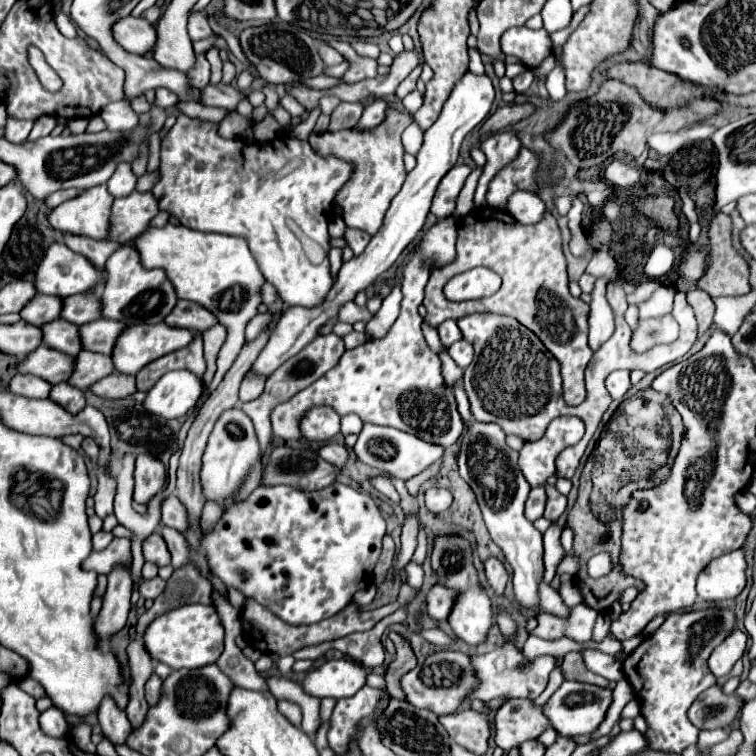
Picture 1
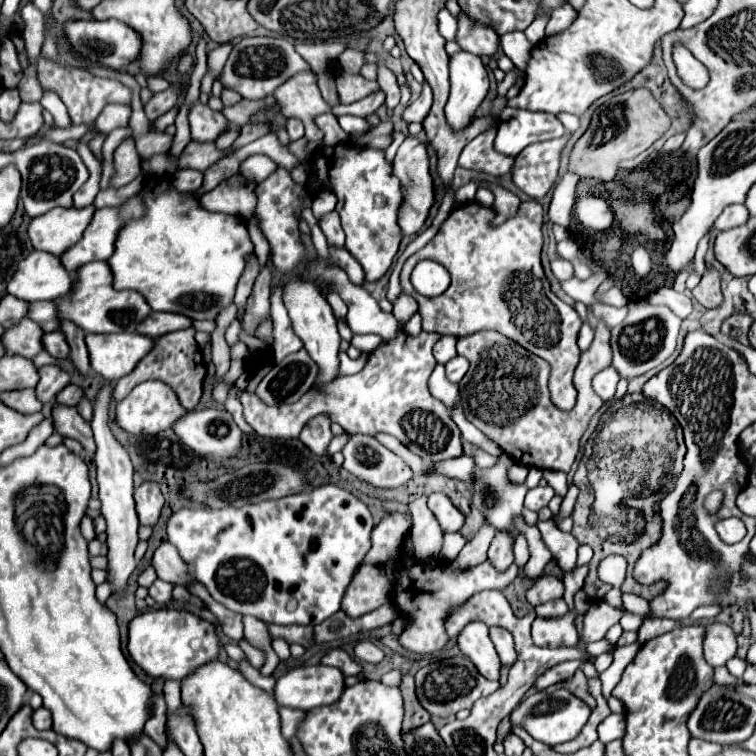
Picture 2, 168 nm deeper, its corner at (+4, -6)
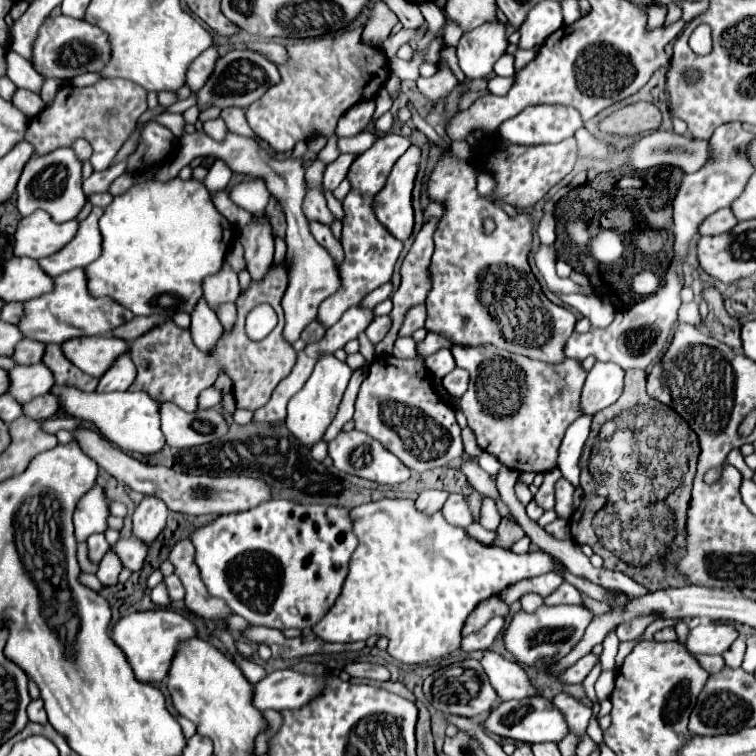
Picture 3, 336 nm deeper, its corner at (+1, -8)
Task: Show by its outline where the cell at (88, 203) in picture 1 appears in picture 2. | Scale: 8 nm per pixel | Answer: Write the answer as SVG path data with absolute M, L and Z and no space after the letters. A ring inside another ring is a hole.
M95 206L85 208L55 208L43 216L31 220L29 232L35 250L47 250L51 254L65 254L75 246L87 230Z

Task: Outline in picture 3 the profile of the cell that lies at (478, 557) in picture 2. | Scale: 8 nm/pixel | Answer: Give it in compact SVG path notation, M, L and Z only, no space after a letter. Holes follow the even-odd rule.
M486 496L486 498L484 498L484 506L482 506L480 524L482 524L484 528L488 528L488 530L496 530L498 524L500 524L500 520L502 520L502 516L498 514L494 500L490 500L490 498Z

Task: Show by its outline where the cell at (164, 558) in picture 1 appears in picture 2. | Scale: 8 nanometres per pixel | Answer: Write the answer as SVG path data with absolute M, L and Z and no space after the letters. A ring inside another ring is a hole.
M163 542L151 560L157 578L165 580L165 582L175 582L175 584L187 584L189 582L189 568L183 562L183 558L179 556L179 552L175 550L175 546L171 546L171 542Z

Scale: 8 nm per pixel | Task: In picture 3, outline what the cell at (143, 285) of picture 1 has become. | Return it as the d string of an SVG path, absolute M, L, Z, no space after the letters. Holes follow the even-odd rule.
M76 268L56 276L52 292L24 302L24 316L18 322L18 328L24 338L32 338L42 344L62 344L78 336L108 336L110 328L116 328L118 324L124 324L132 318L134 314L130 310L114 304L114 300L108 300L106 296L90 298L86 288L86 274L82 268Z

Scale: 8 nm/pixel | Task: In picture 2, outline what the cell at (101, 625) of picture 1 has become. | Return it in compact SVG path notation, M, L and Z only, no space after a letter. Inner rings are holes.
M105 386L99 394L97 404L93 406L93 434L95 434L95 444L97 444L97 454L95 454L95 466L97 466L97 482L99 482L99 500L101 500L101 514L107 520L107 582L113 586L115 594L121 594L129 582L131 572L137 568L135 562L135 546L137 546L137 512L135 512L135 502L133 502L133 464L129 460L127 450L115 440L107 426L107 406L111 398L111 388Z

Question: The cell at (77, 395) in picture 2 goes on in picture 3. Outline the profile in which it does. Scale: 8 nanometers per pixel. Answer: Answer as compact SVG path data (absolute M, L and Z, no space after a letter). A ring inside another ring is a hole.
M46 394L46 396L36 396L34 400L26 402L22 408L24 408L24 416L34 418L34 420L38 420L38 422L48 420L50 416L58 414L58 402L56 402L54 396L50 396L50 394Z

